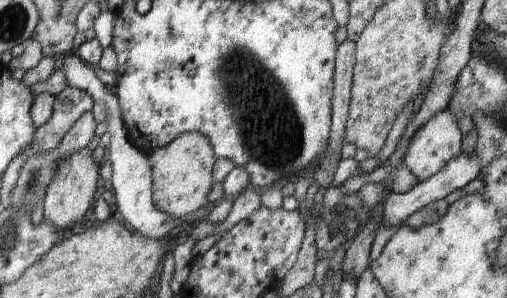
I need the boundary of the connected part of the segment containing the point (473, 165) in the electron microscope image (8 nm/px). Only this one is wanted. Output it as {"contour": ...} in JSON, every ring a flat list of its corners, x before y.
{"contour":[[462,151,457,158,450,160,446,166,444,166,444,169,440,170,438,174,428,178,426,181,419,181,412,190,405,194,395,194,394,192,387,190,382,184,378,183,363,185,358,192,365,209,372,210,372,208,375,208,380,204,380,202,382,202,382,224,385,227,398,227,415,212,430,204,430,202,436,202,437,200,444,199,454,191,463,189,468,183,472,182,472,180,478,178,480,172,481,167,479,166,479,161,475,156,475,152,470,157,466,157]]}

